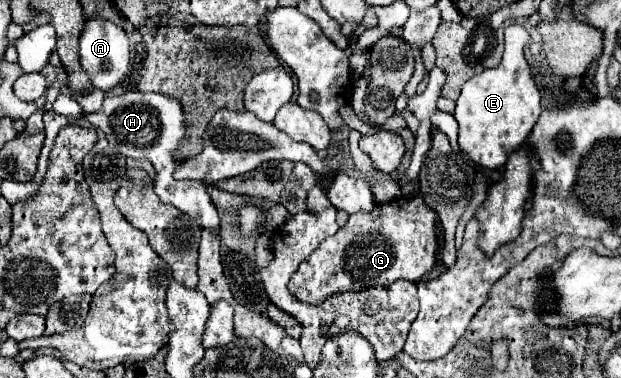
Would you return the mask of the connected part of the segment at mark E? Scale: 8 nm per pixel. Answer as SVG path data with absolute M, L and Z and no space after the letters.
M512 24L504 30L504 56L498 68L484 70L478 76L472 76L456 100L454 118L460 126L458 142L460 148L484 168L504 168L508 156L518 150L532 132L534 124L542 112L542 96L536 88L530 66L524 60L524 46L528 44L528 30Z

